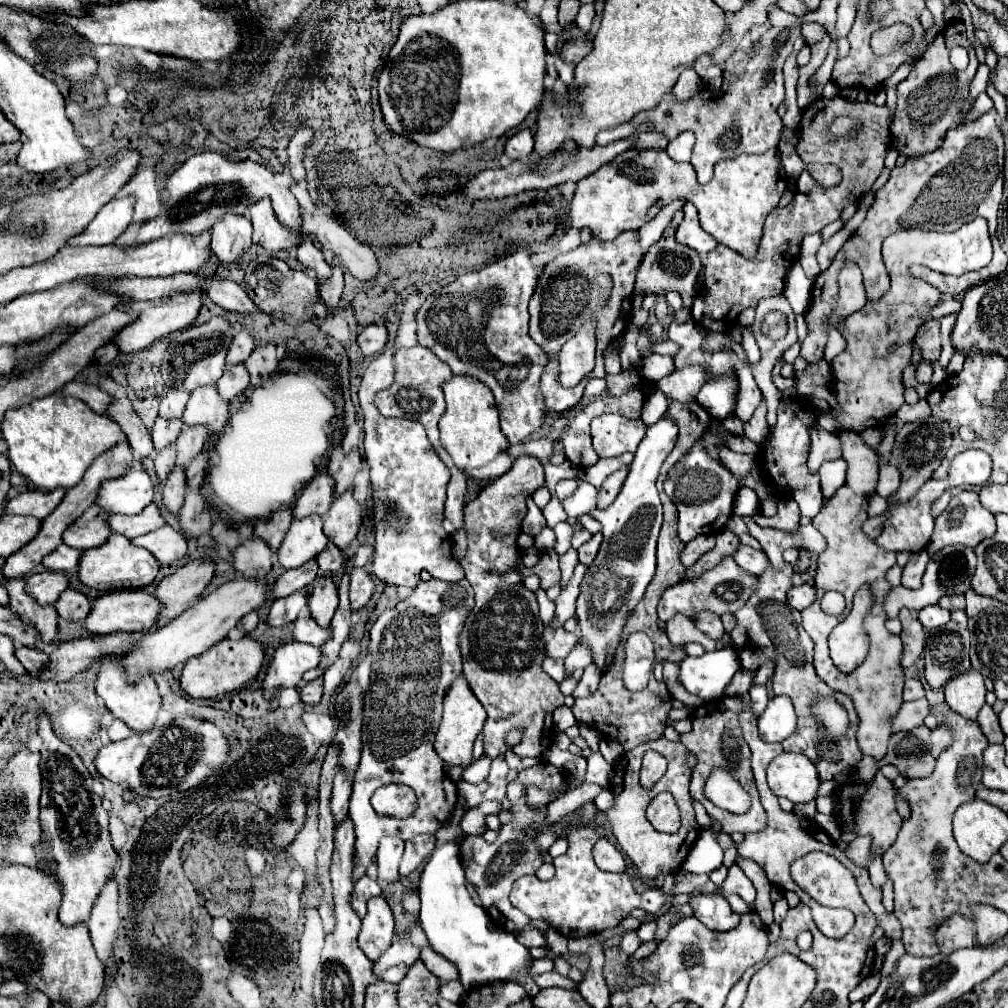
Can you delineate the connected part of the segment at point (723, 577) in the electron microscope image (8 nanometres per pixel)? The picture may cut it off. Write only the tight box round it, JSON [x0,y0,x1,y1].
[657,556,757,622]

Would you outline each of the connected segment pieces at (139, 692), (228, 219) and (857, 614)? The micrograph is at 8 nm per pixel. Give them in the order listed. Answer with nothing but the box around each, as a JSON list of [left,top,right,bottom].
[[95,656,161,732],[211,214,253,264],[829,588,871,673]]

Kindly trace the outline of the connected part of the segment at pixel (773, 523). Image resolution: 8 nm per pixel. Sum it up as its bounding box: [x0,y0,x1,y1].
[752,498,799,532]

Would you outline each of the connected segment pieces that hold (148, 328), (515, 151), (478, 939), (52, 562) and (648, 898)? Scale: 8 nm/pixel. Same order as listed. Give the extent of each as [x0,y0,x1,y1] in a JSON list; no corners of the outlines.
[[113,292,203,352],[505,130,535,160],[417,840,533,990],[43,544,83,572],[511,824,669,938]]

